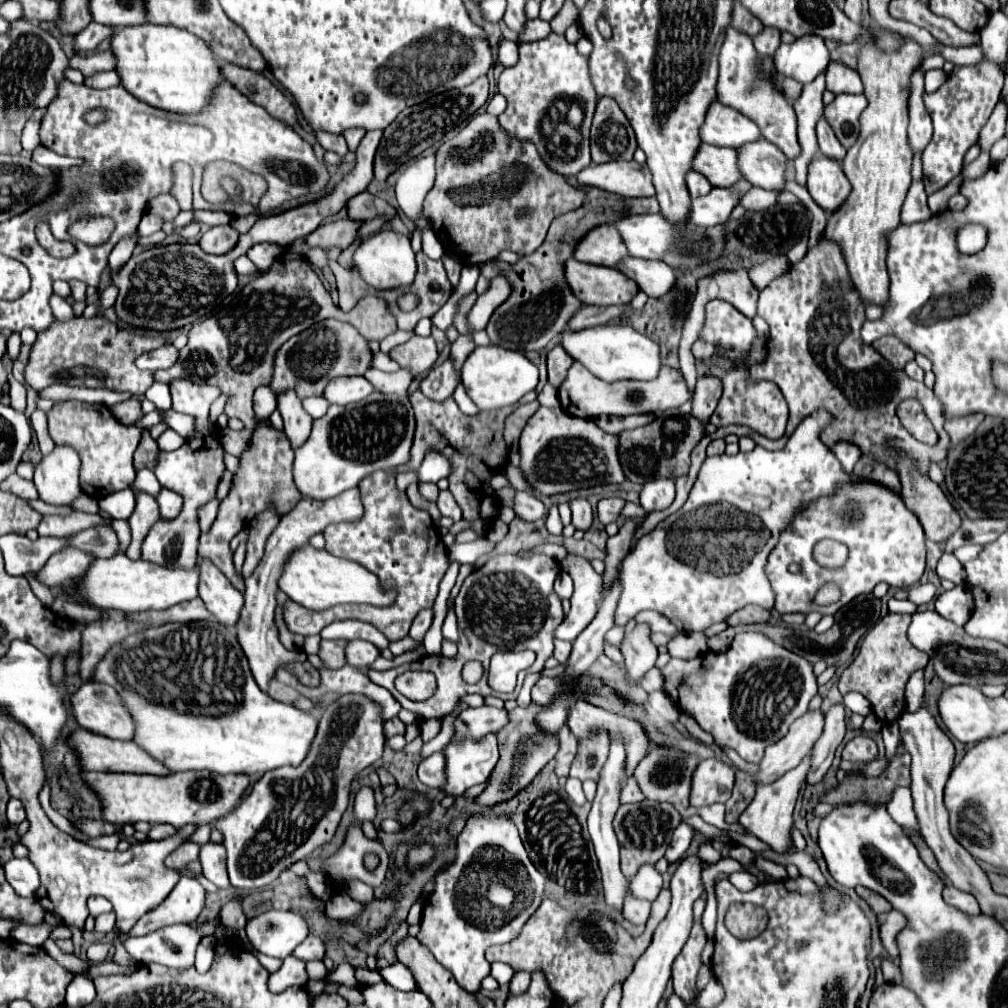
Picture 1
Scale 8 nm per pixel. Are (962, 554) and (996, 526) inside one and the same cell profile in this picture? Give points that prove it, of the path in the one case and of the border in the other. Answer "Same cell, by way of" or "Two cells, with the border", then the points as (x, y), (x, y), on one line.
Two cells, with the border (953, 554), (958, 548), (961, 548), (965, 545), (979, 544), (983, 546)

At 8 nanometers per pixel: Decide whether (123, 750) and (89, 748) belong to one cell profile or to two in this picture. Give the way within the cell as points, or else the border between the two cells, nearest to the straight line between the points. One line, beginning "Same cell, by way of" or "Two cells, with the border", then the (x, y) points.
Same cell, by way of (106, 746)

